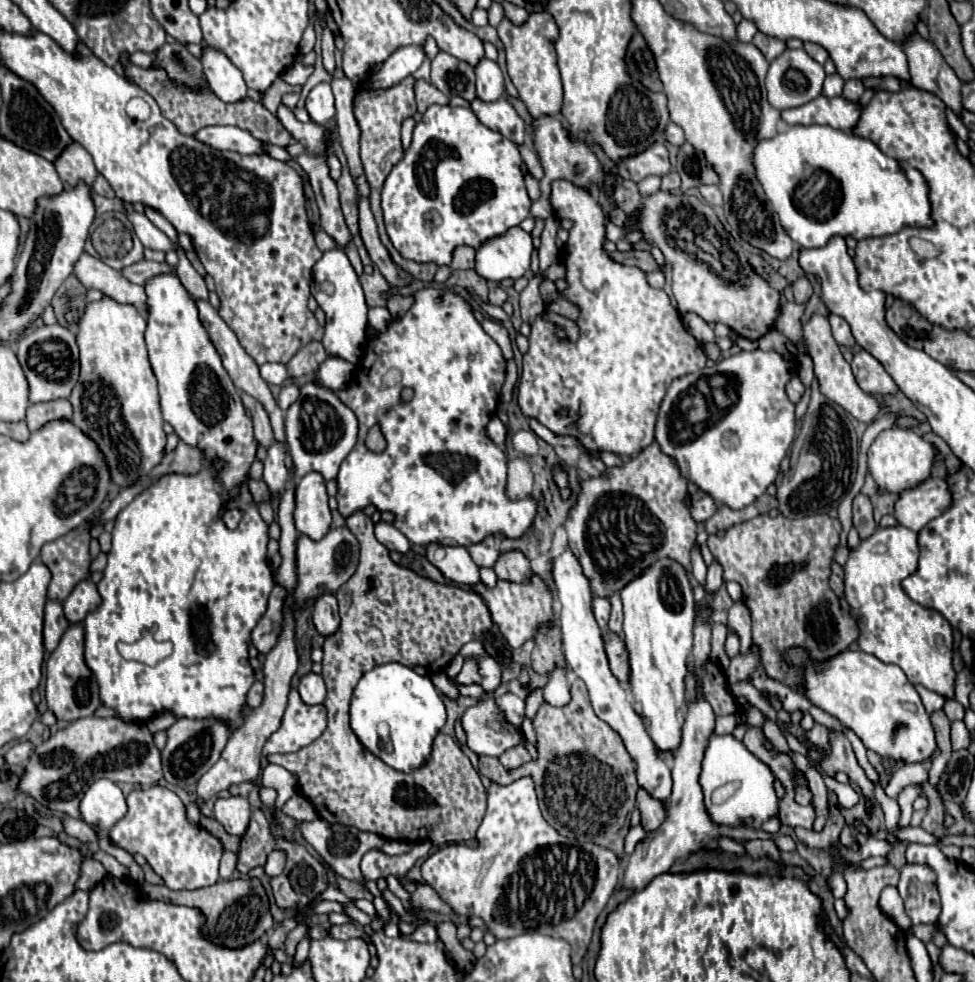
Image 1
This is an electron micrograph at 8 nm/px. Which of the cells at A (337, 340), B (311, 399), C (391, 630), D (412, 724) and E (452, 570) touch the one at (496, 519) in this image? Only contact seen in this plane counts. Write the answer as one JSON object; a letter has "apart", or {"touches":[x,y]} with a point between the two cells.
{"A":{"touches":[364,352]},"B":{"touches":[358,430]},"C":{"touches":[354,512]},"D":"apart","E":{"touches":[445,545]}}

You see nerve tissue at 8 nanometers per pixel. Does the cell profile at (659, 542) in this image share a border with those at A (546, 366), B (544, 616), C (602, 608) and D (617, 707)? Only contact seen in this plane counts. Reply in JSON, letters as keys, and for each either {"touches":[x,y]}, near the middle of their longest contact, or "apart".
{"A":{"touches":[640,452]},"B":"apart","C":{"touches":[601,597]},"D":{"touches":[581,571]}}

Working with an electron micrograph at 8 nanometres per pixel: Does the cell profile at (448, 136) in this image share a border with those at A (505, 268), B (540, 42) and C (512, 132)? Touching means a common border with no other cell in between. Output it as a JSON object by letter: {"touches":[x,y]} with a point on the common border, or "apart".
{"A":{"touches":[497,236]},"B":"apart","C":{"touches":[492,128]}}

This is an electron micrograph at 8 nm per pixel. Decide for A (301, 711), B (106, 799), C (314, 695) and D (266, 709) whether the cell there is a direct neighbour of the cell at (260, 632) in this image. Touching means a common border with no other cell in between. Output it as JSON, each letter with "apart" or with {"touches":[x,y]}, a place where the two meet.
{"A":"apart","B":"apart","C":"apart","D":{"touches":[282,627]}}

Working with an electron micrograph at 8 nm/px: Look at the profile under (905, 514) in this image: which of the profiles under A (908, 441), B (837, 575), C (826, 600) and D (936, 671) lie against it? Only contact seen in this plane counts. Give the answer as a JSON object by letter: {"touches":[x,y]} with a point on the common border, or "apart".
{"A":{"touches":[916,485]},"B":"apart","C":"apart","D":{"touches":[908,528]}}

